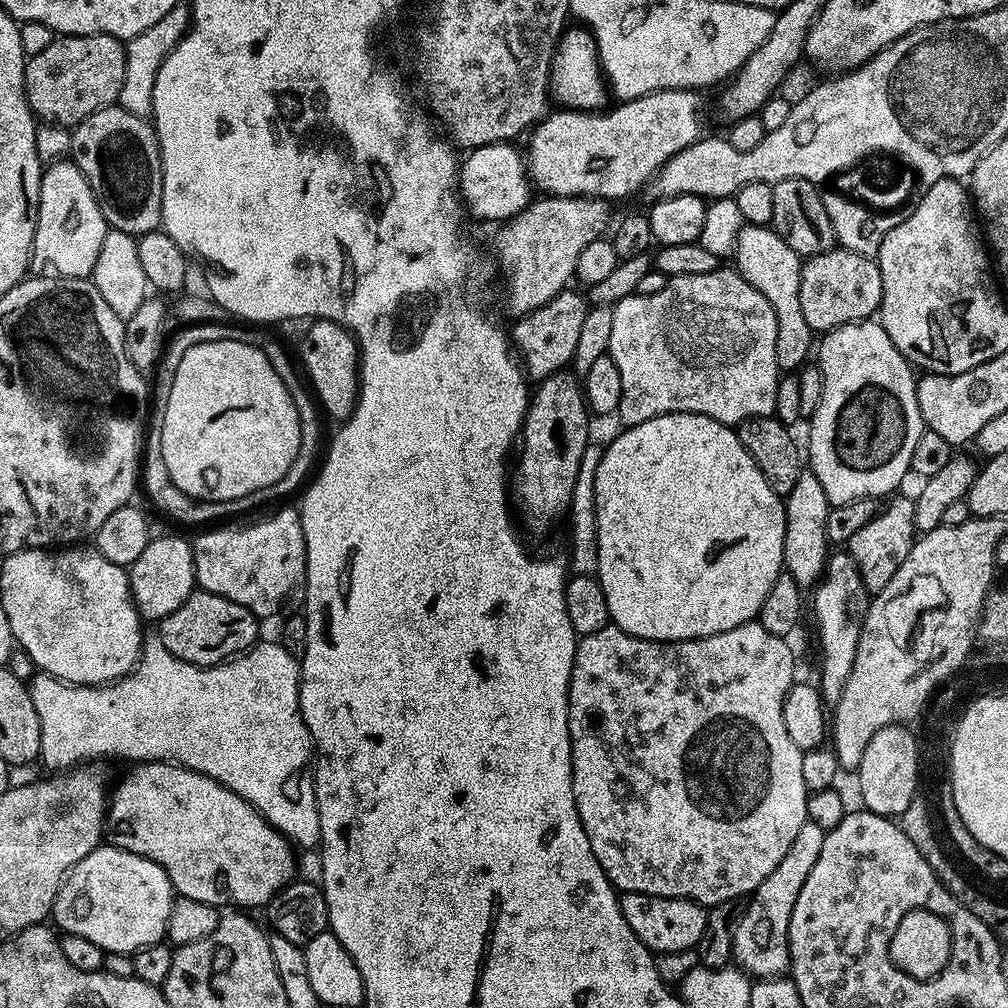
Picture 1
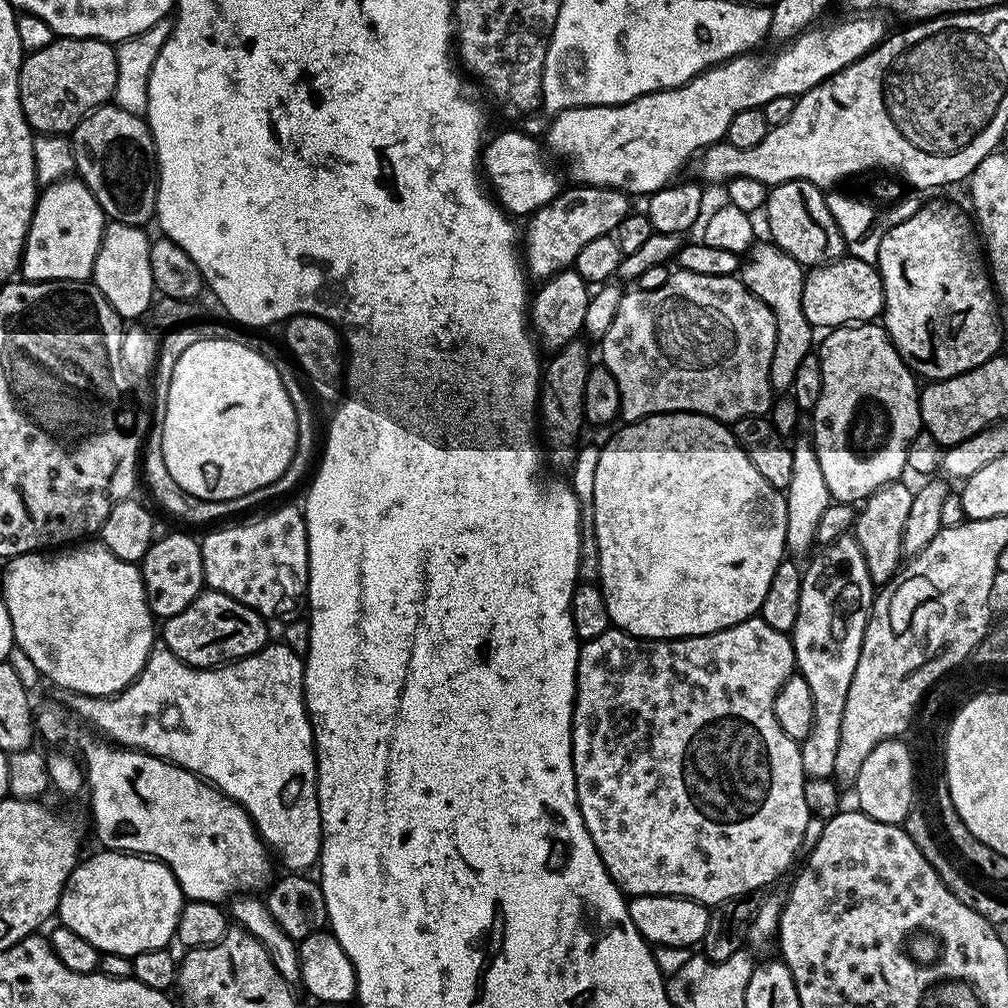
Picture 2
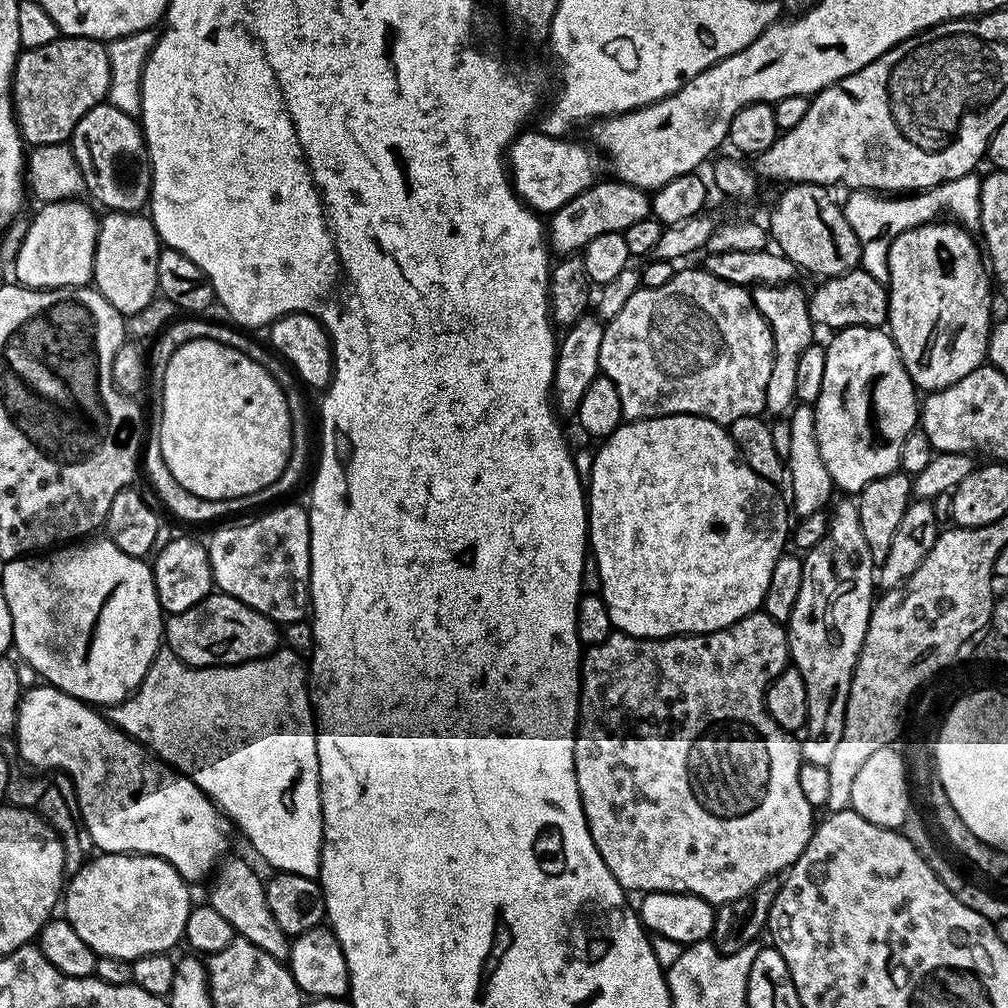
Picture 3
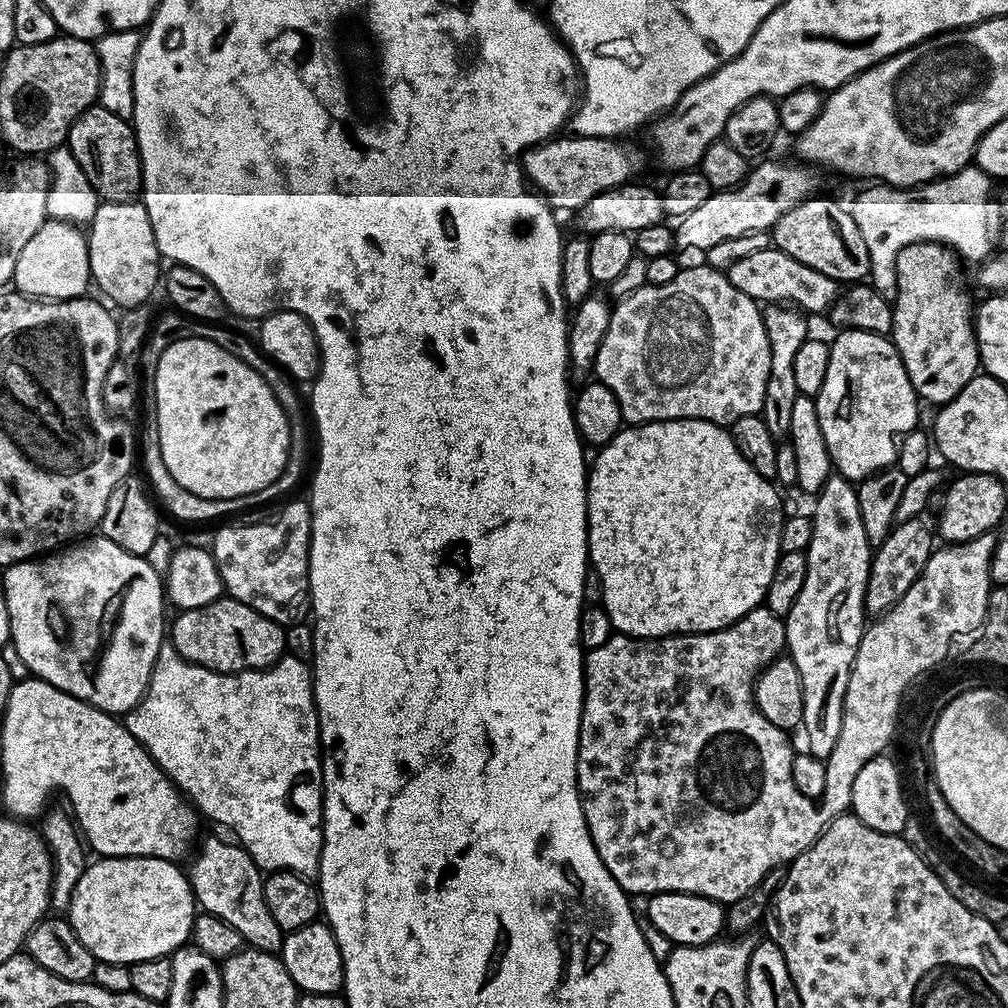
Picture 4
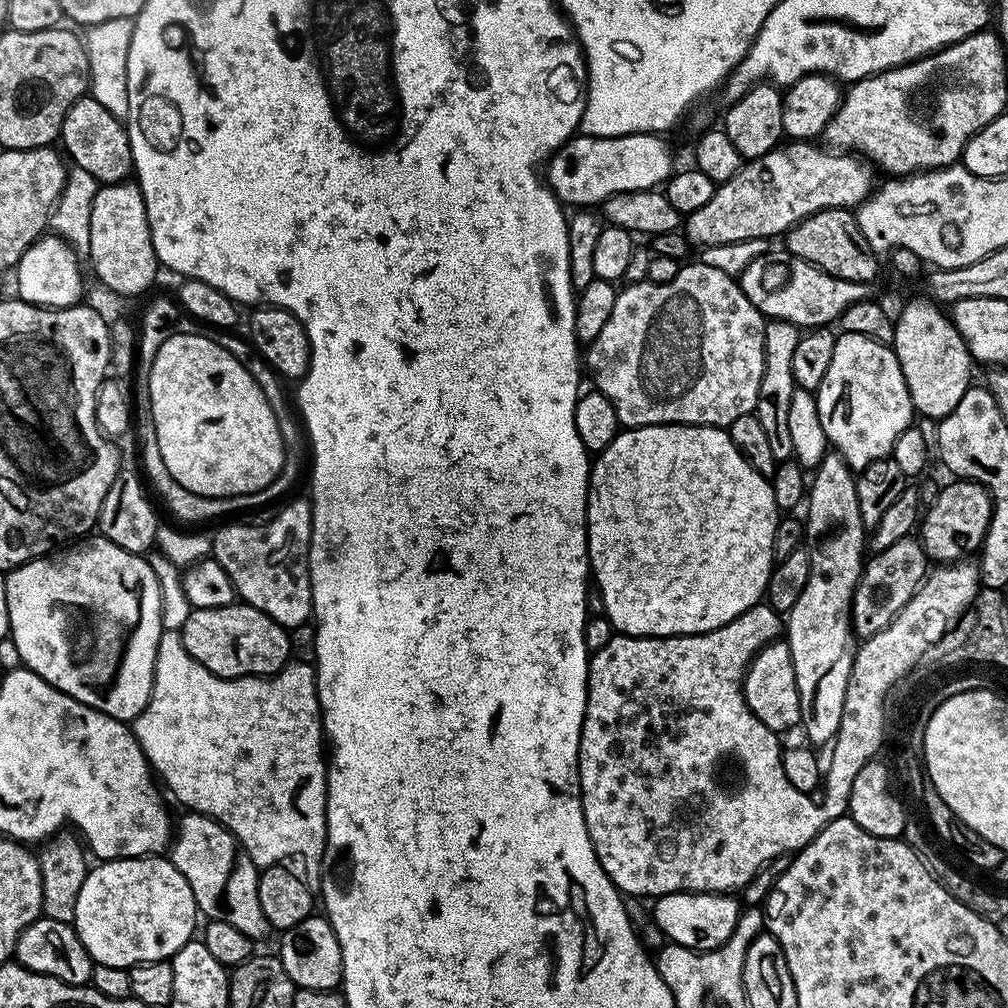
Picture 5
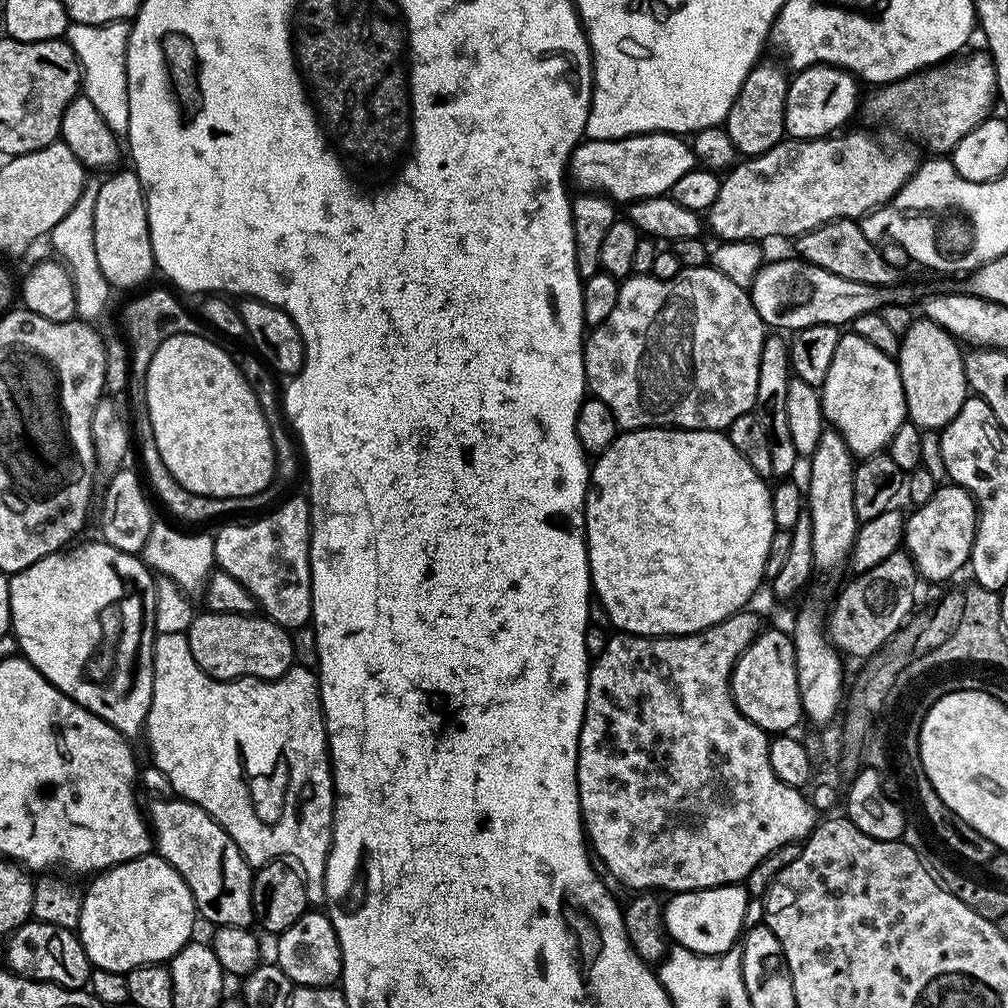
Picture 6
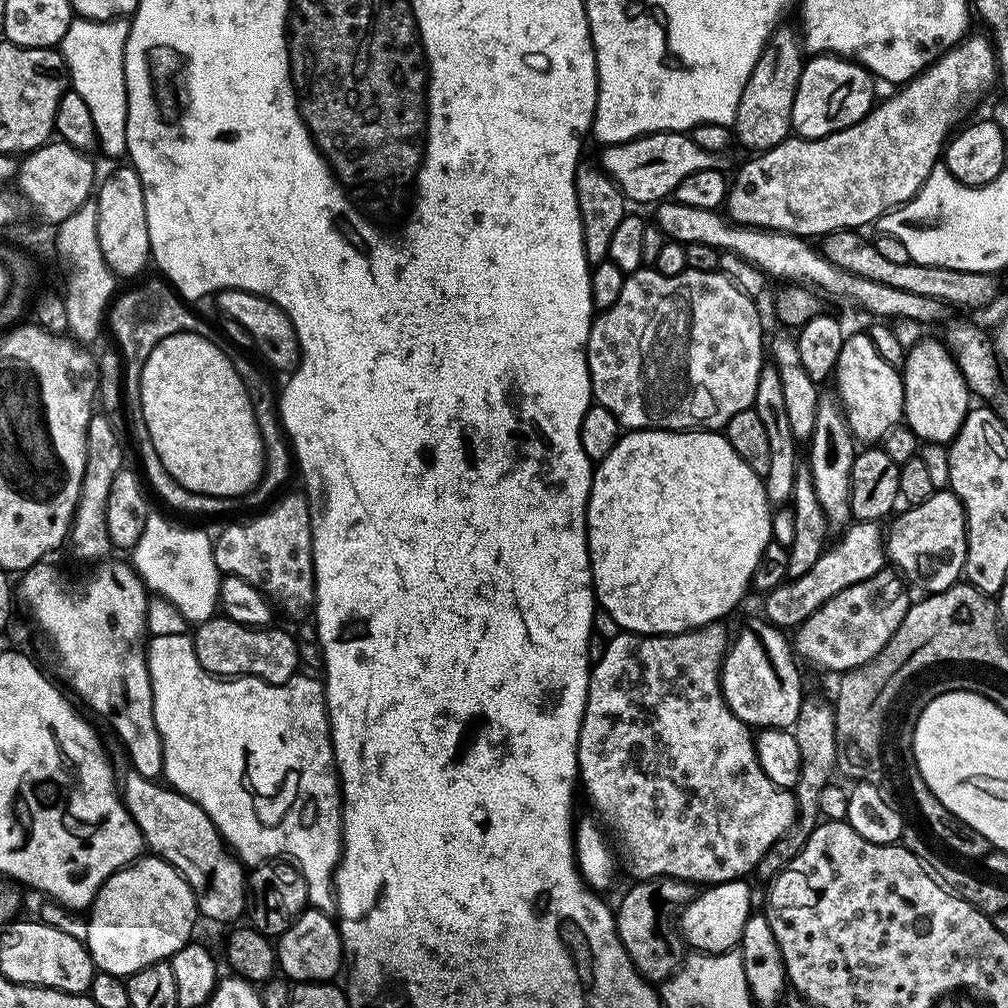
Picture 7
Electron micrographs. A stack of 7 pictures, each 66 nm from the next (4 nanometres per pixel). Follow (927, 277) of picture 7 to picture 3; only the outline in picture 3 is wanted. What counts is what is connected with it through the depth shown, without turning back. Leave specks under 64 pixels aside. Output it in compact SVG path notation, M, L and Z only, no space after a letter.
M795 182L785 188L766 223L771 243L780 255L794 262L801 273L813 272L816 278L841 276L860 267L860 243L846 222L843 207L832 201L831 191L823 184Z

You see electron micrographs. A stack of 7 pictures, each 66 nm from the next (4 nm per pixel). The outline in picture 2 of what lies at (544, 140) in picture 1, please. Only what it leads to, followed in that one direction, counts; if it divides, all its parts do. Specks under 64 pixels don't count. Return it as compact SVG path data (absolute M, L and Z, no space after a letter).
M856 14L853 20L840 20L837 24L828 24L825 28L821 26L813 26L808 31L803 32L796 39L787 41L783 45L781 52L773 54L769 60L759 60L756 54L745 54L743 56L733 56L731 60L724 61L723 64L713 64L711 68L705 72L699 72L692 80L688 80L682 86L677 88L663 88L661 92L651 92L645 96L634 98L625 104L595 104L594 106L586 106L585 108L566 108L551 117L552 125L547 125L546 136L548 132L548 144L546 140L546 148L549 153L557 161L564 160L564 164L568 167L568 176L573 185L587 186L590 188L619 188L620 191L631 194L633 197L647 197L649 194L658 191L660 188L666 188L669 184L677 179L676 176L684 168L684 163L697 154L703 153L705 148L709 148L712 144L719 144L728 135L728 127L730 126L730 118L734 118L734 114L738 114L738 110L746 110L747 108L763 108L766 102L770 102L770 98L782 98L783 96L795 96L797 98L809 92L814 86L818 86L824 80L829 80L834 73L842 70L847 64L853 64L858 58L862 58L867 52L872 51L877 44L885 39L884 24L880 20L875 20L872 14Z

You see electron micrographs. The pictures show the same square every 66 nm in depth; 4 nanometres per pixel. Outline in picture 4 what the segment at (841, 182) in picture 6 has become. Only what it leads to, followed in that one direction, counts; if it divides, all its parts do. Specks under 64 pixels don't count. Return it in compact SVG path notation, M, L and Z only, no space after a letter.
M761 159L738 187L713 191L702 206L679 217L677 224L680 225L674 228L675 247L693 248L700 254L707 254L711 248L727 240L742 238L751 232L768 232L776 225L778 218L786 214L786 210L794 210L794 206L817 191L816 176L812 173L815 171L811 167L800 162L787 164L784 160L772 159Z

